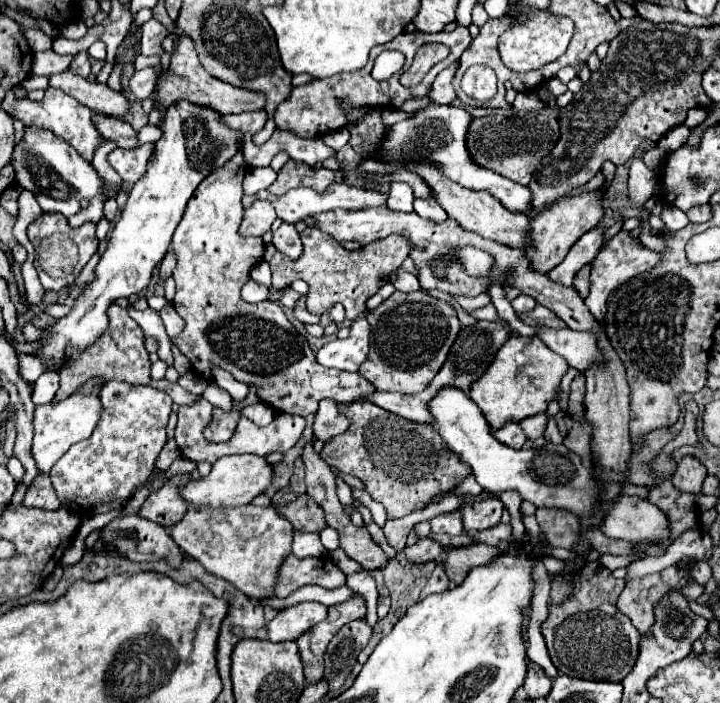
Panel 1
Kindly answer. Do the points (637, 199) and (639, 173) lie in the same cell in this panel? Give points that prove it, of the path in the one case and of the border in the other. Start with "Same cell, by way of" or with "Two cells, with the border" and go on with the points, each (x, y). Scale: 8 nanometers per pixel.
Same cell, by way of (641, 186)

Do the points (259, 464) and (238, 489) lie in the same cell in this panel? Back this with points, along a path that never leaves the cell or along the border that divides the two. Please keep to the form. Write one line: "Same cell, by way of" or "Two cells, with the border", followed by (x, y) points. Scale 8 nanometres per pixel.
Same cell, by way of (250, 478)

